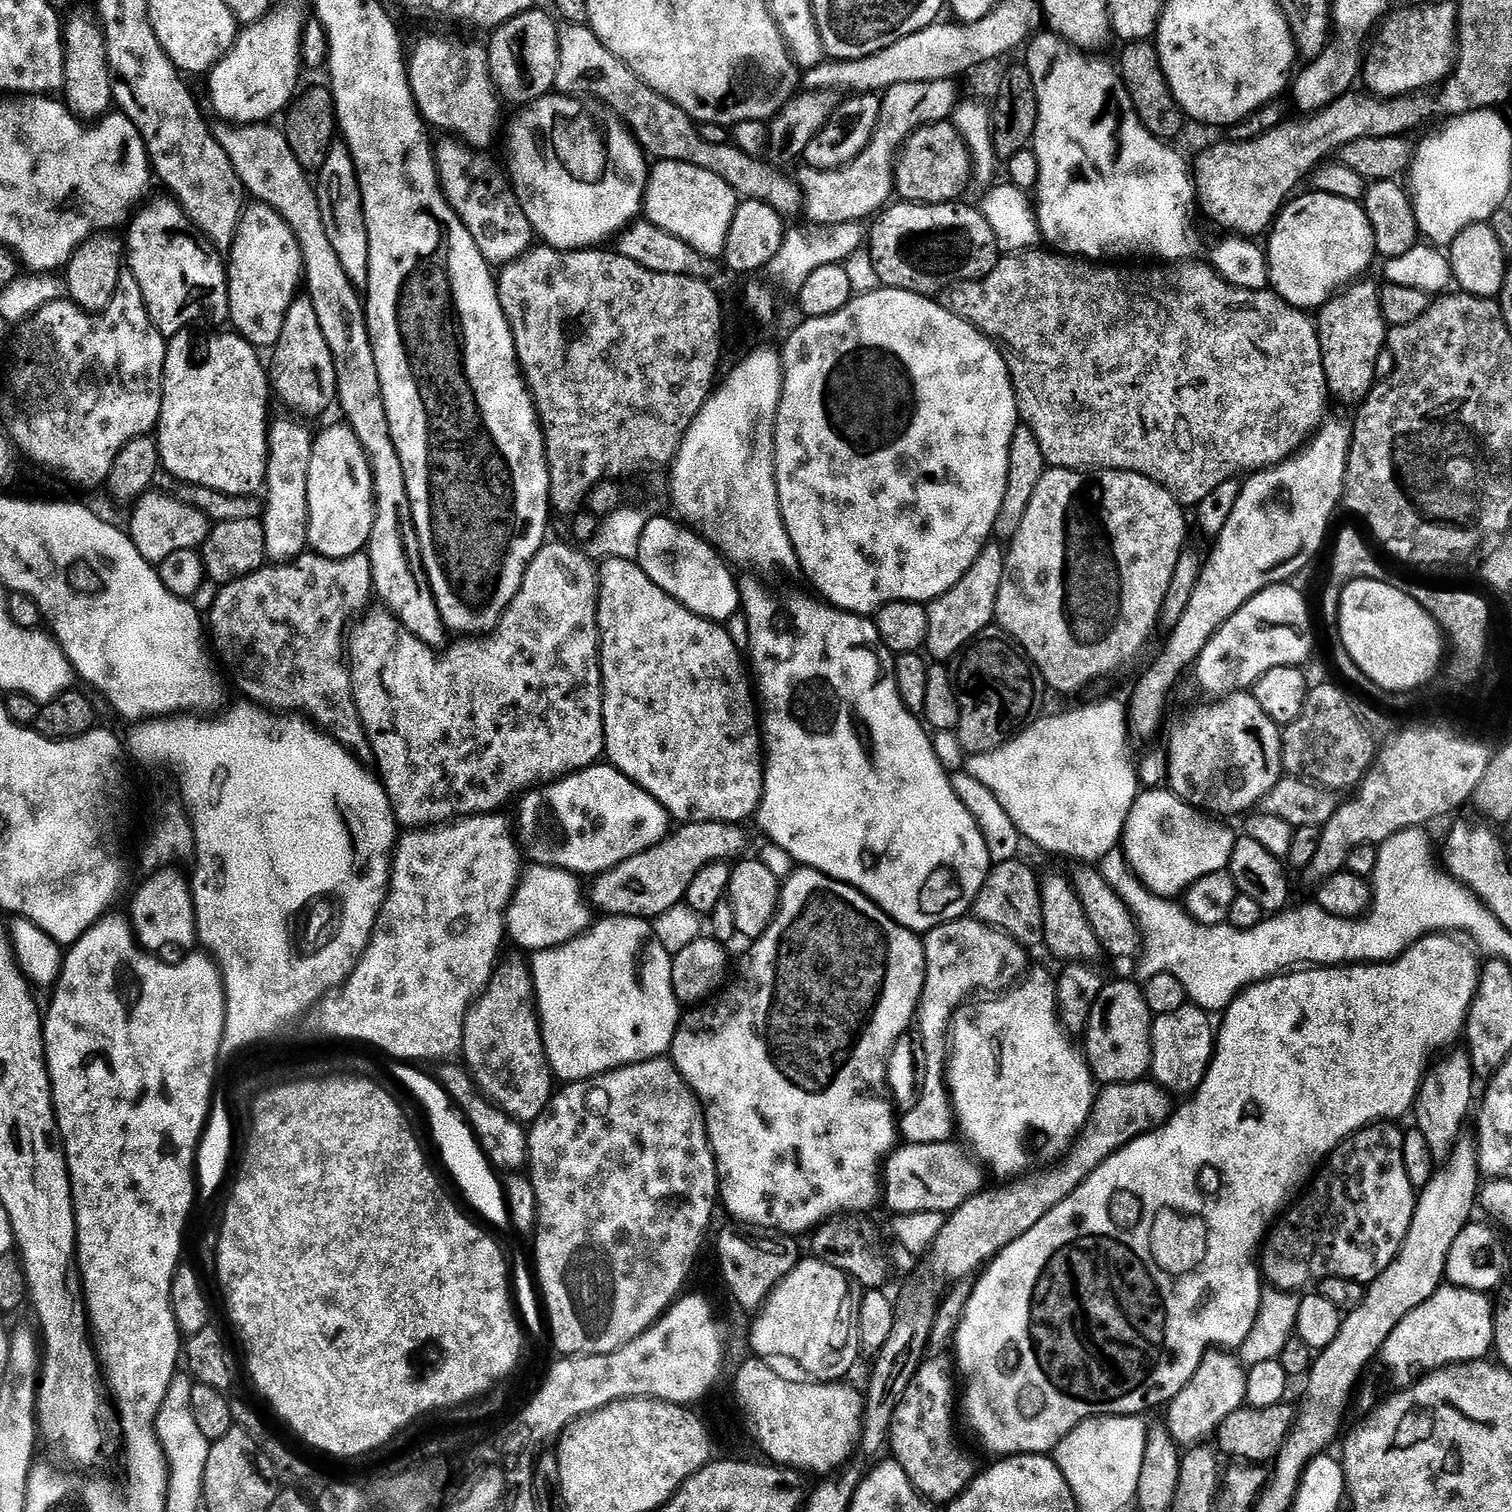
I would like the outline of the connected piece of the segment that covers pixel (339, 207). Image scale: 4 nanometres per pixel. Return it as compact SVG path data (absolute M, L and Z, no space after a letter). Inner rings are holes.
M333 143L326 162L320 168L318 179L320 184L318 180L314 191L319 200L319 210L322 211L326 236L338 254L338 260L344 263L344 272L348 274L348 278L357 288L365 287L372 263L372 234L366 226L360 180L347 144ZM347 252L356 254L347 256Z

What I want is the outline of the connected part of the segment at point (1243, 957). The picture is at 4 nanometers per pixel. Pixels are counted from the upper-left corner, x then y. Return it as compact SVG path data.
M1419 827L1408 828L1379 845L1376 865L1370 877L1370 907L1363 916L1351 920L1322 914L1319 904L1309 902L1297 912L1286 910L1281 914L1272 914L1250 930L1238 930L1231 928L1227 922L1200 924L1171 899L1145 894L1143 891L1127 893L1126 903L1142 933L1142 951L1138 956L1139 979L1146 981L1154 974L1163 972L1174 974L1174 978L1178 978L1188 991L1189 1001L1195 1007L1203 1008L1209 1014L1220 1014L1232 1005L1244 989L1259 980L1268 980L1272 976L1281 975L1285 970L1295 969L1297 965L1347 966L1357 962L1391 962L1423 936L1469 932L1474 939L1480 940L1487 932L1499 933L1501 927L1495 916L1479 900L1469 895L1464 885L1456 883L1443 871L1436 872L1428 857L1428 840L1422 833Z

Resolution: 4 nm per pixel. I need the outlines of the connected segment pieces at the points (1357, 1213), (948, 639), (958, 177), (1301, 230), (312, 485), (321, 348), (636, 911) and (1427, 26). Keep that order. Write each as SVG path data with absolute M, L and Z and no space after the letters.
M1388 1122L1369 1124L1352 1133L1329 1154L1326 1171L1330 1178L1340 1180L1326 1184L1330 1188L1326 1194L1332 1198L1328 1200L1328 1220L1300 1220L1302 1224L1294 1224L1296 1236L1292 1238L1292 1246L1298 1246L1294 1252L1298 1252L1304 1262L1310 1262L1308 1272L1314 1274L1314 1282L1337 1276L1340 1280L1357 1280L1361 1286L1367 1286L1394 1262L1415 1213L1418 1192L1404 1169L1404 1132Z
M989 543L980 552L980 557L966 570L966 574L946 594L927 605L928 610L928 639L926 652L933 661L955 661L969 644L981 635L980 632L989 623L993 623L996 615L996 595L1002 586L1004 573L1005 549L999 543Z
M948 122L932 123L925 128L916 128L904 140L895 158L895 191L901 192L905 201L914 204L947 204L961 199L964 187L973 179L972 154L953 125Z
M1315 190L1298 196L1285 203L1270 228L1268 274L1271 287L1286 303L1301 310L1316 310L1337 290L1367 273L1364 271L1377 259L1374 230L1370 230L1363 203Z
M340 422L317 435L312 441L310 470L308 471L308 548L326 560L344 560L355 552L364 552L375 524L376 496L371 463L362 442L352 427Z
M300 298L293 303L288 317L282 328L280 343L274 349L274 355L270 368L270 388L273 393L280 395L280 400L288 408L301 412L304 416L320 416L328 407L337 403L336 378L334 358L331 357L330 347L323 337L322 328L319 326L318 316L312 301L308 298Z
M713 820L688 822L671 833L667 840L655 844L650 850L614 866L608 872L602 872L591 881L590 904L597 913L608 918L655 918L675 904L683 901L690 882L694 882L694 874L711 864L731 861L731 856L739 857L740 828L734 824L719 824Z
M1455 3L1424 4L1421 8L1389 11L1368 52L1368 60L1366 56L1362 64L1362 80L1367 91L1374 94L1374 84L1386 84L1391 98L1394 90L1420 94L1431 84L1439 85L1447 80L1454 67L1457 11Z

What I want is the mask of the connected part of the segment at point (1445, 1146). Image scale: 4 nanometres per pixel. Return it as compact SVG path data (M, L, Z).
M1467 1051L1451 1052L1447 1053L1449 1056L1433 1072L1431 1069L1425 1075L1414 1105L1415 1131L1426 1138L1426 1146L1430 1148L1430 1154L1436 1162L1446 1161L1454 1150L1456 1141L1465 1131L1464 1119L1467 1118L1472 1104L1472 1062L1468 1059Z

